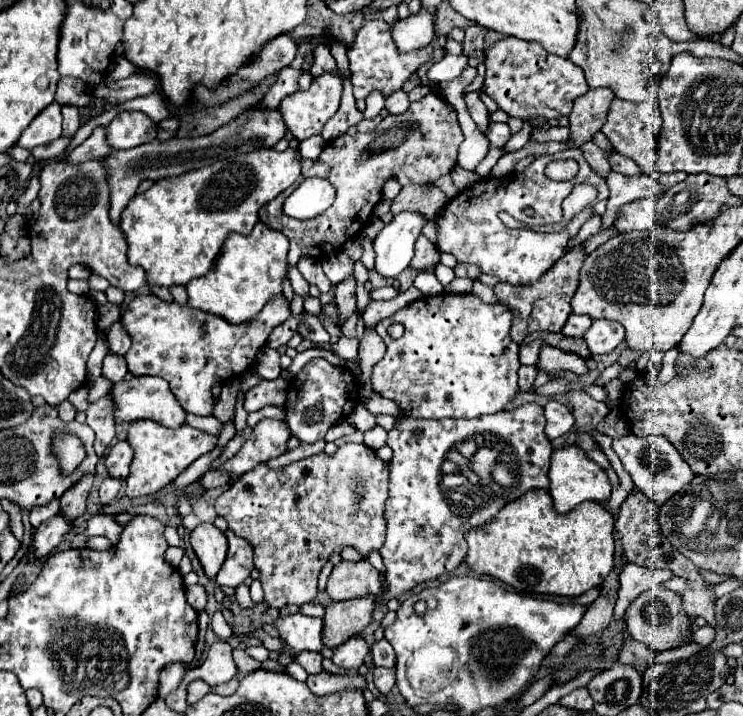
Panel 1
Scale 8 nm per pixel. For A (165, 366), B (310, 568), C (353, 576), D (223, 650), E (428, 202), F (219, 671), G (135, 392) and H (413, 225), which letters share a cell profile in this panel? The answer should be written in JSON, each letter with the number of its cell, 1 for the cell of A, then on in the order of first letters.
{"A":1,"B":2,"C":3,"D":4,"E":5,"F":4,"G":6,"H":7}

